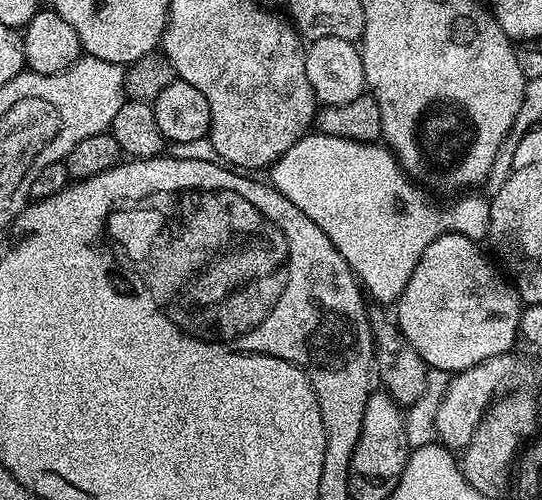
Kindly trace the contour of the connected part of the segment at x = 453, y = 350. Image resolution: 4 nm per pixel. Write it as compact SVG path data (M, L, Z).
M458 232L439 233L424 250L401 298L396 302L397 326L405 340L433 371L436 369L445 374L462 372L490 357L507 355L518 340L519 318L524 307L522 299L495 261L488 254L487 257L481 248L477 241Z

